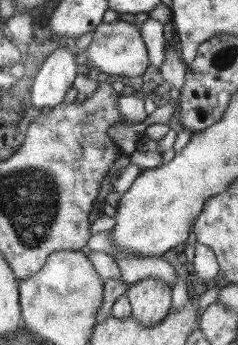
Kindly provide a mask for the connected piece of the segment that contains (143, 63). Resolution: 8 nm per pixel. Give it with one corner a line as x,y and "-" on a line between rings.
118,19
113,23
101,22
94,31
92,43
85,50
88,56
87,65
98,68
100,72
108,75
137,77
144,74
150,65
148,52
141,37
141,31
133,24

